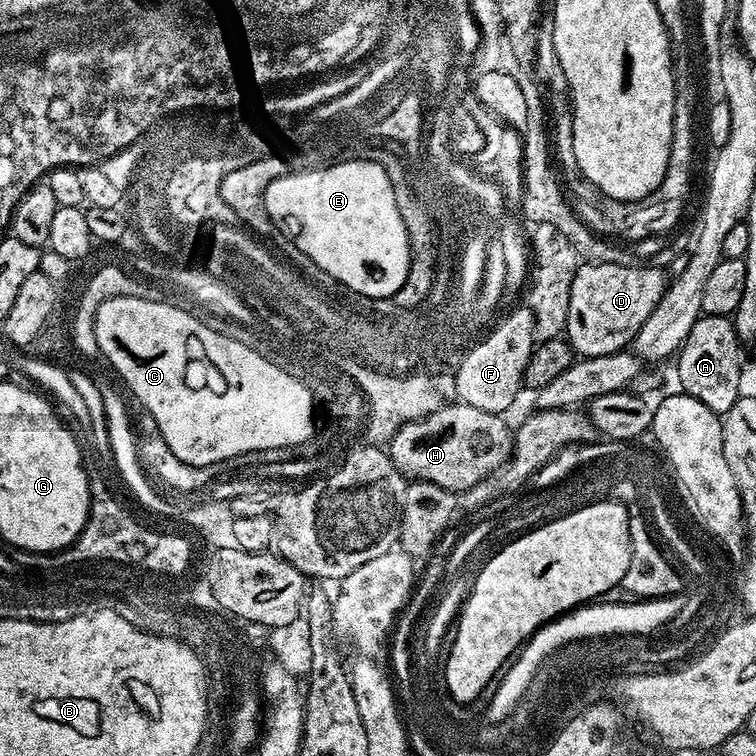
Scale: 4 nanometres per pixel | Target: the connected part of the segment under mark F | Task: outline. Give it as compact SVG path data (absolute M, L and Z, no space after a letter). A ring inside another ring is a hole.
M520 306L513 312L511 309L495 321L492 329L493 332L491 330L485 335L480 348L468 357L460 370L460 393L455 395L455 399L478 410L504 414L522 393L526 362L530 362L530 354L537 343L532 311L527 306Z

